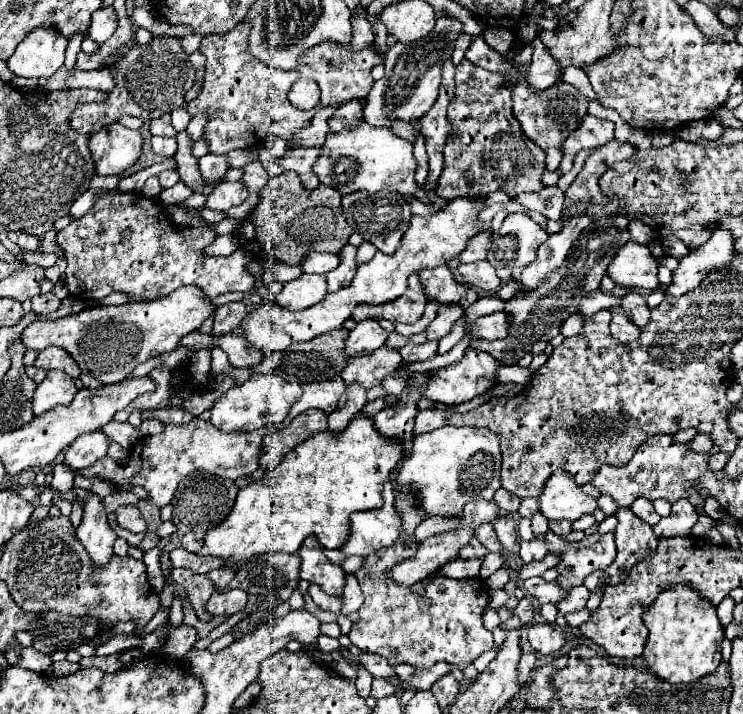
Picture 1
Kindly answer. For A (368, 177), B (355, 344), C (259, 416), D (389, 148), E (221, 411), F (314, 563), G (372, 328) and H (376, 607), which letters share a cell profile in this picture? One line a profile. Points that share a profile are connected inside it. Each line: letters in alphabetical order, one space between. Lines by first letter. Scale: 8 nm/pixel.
A D
B G
C E
F
H

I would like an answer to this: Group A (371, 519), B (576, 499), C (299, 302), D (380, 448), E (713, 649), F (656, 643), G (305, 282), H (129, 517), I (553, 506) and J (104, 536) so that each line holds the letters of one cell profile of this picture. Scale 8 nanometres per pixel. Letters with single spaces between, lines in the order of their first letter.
A
B I
C G
D
E F
H
J

